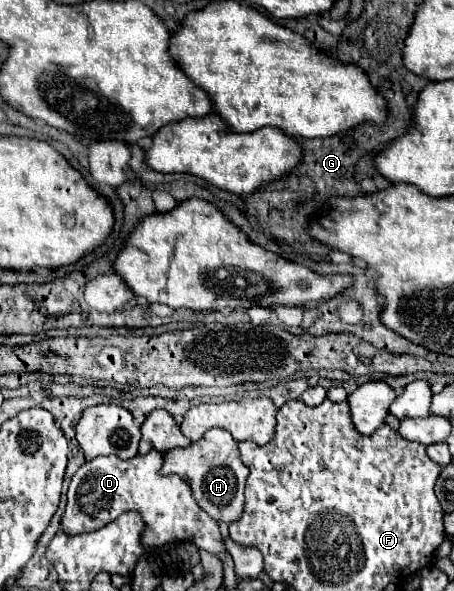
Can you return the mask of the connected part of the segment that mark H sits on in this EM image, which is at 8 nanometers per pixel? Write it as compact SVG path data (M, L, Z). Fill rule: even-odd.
M209 429L205 435L187 445L187 447L173 447L163 455L163 475L179 475L183 477L189 487L195 503L217 523L235 523L243 515L243 505L245 505L245 479L249 475L249 469L241 463L239 459L239 449L237 441L231 439L227 431L221 429Z

